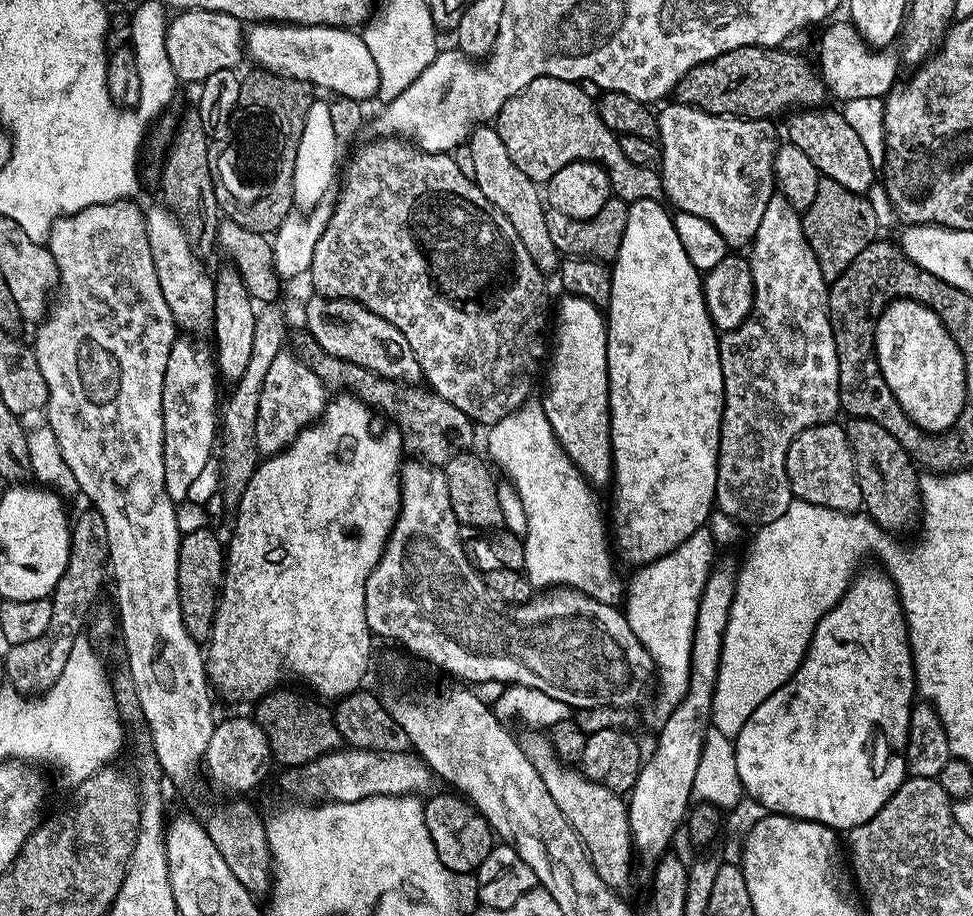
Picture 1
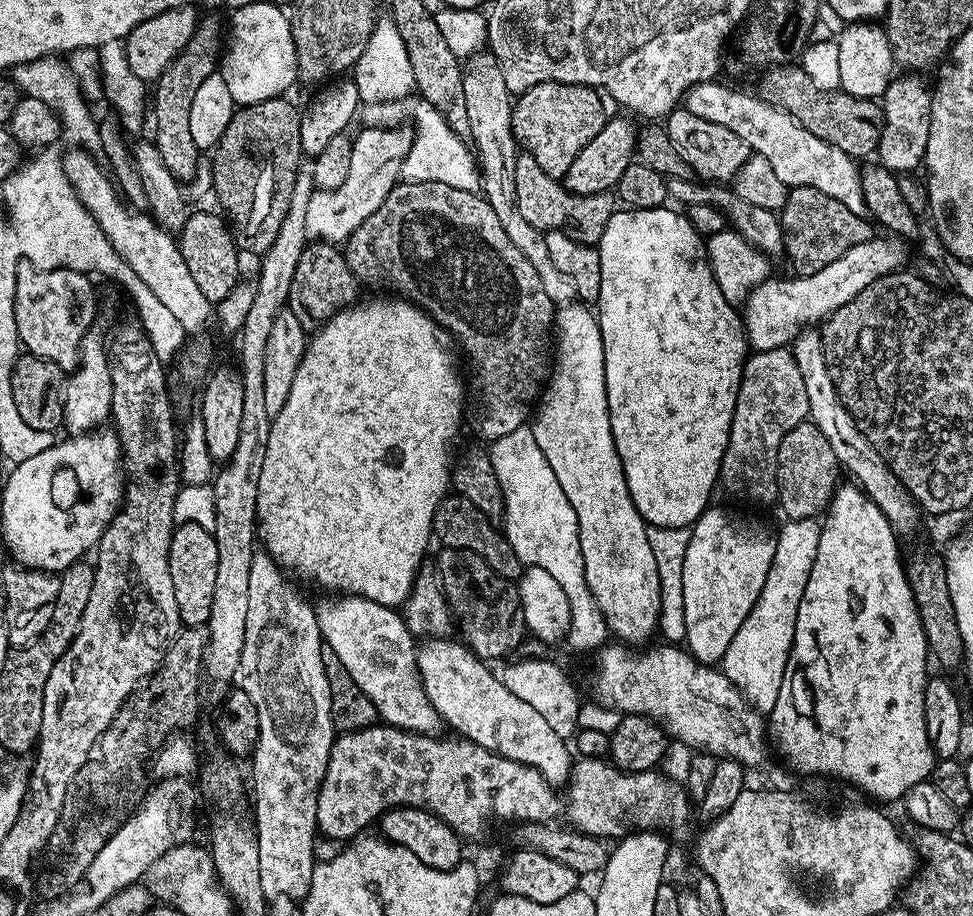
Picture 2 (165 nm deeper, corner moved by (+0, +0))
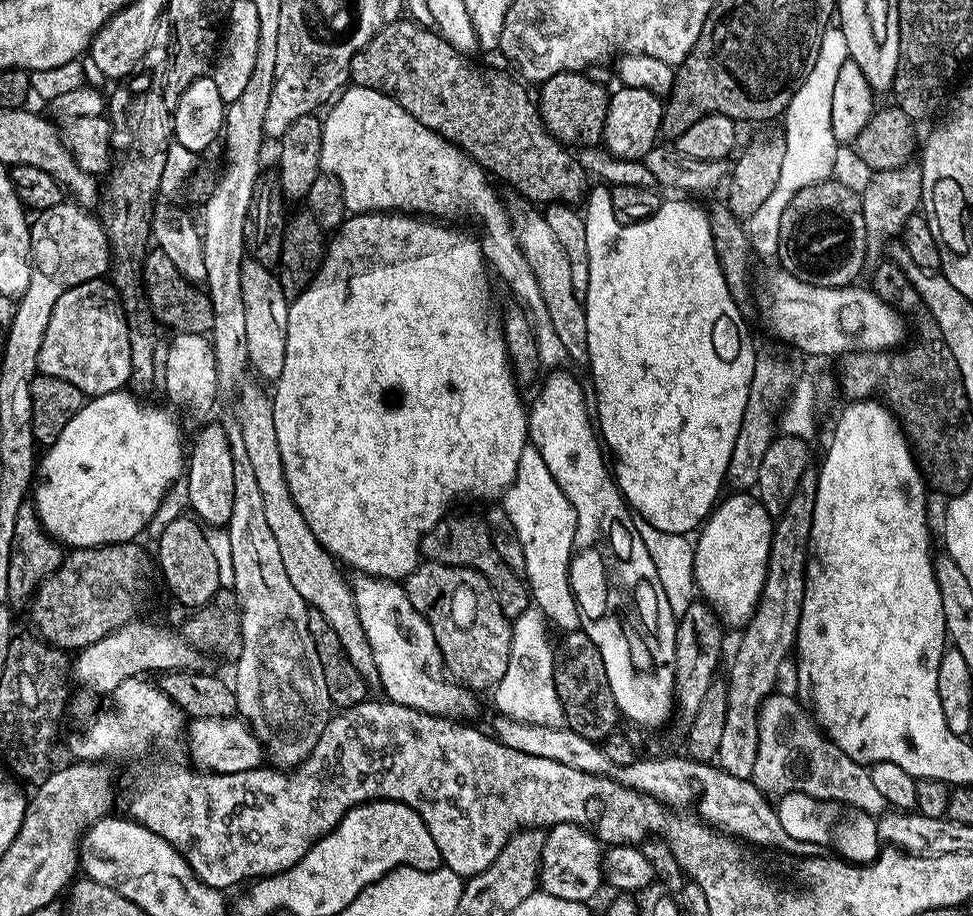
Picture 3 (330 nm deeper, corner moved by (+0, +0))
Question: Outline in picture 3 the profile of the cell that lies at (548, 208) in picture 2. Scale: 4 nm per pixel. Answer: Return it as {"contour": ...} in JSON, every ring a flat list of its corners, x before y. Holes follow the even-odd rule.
{"contour":[[401,18,387,24,351,59,349,81,355,87,377,89,391,96,416,121,463,149,480,168,496,172,498,177,512,183,525,201,536,202,538,206,579,203,587,195,589,175,578,158,549,134,533,95,531,98,521,81,518,83,504,74,485,77,470,67,468,60,467,55,450,46,438,32,410,18]]}

